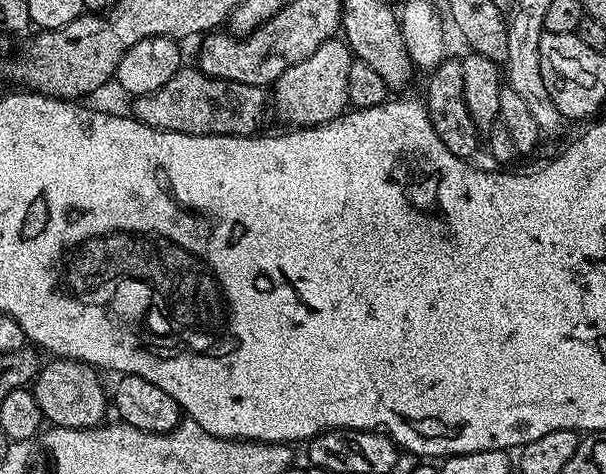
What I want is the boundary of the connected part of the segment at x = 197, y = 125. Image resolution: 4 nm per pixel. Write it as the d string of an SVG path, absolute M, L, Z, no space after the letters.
M183 67L178 74L164 87L155 93L145 93L142 97L134 97L132 116L135 121L148 125L152 129L164 129L167 133L187 133L193 137L248 137L259 132L262 116L268 113L268 93L261 85L245 85L221 81L219 77L205 77L197 68Z

